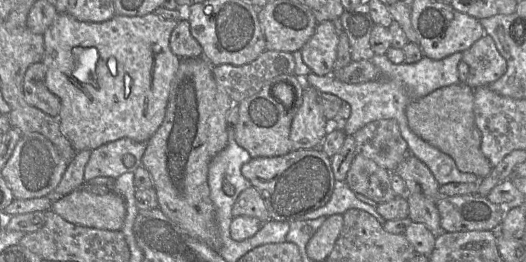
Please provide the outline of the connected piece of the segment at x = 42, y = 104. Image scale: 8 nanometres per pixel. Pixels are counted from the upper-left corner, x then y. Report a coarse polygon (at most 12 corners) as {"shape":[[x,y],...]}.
{"shape":[[31,64],[23,78],[25,101],[58,117],[59,97],[45,84],[46,67]]}

